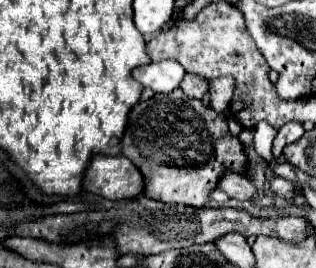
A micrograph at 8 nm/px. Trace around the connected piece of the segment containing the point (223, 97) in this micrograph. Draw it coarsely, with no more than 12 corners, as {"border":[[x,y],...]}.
{"border":[[234,78],[210,80],[212,108],[220,114],[234,94]]}

